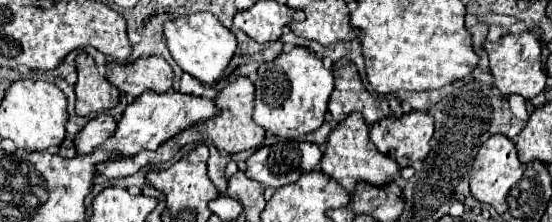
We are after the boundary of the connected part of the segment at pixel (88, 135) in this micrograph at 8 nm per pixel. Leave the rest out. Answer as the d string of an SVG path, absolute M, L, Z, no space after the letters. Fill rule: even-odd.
M100 113L94 119L88 121L88 125L78 133L78 137L74 139L76 143L76 151L80 155L90 155L94 153L106 139L110 139L116 131L116 119L112 115Z

